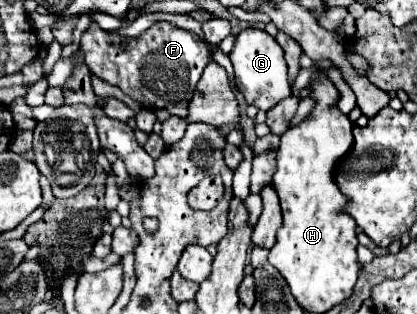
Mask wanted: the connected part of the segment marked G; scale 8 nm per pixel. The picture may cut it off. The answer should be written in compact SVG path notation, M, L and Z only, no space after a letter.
M248 27L240 35L236 35L234 47L228 57L234 65L236 87L244 95L248 105L256 105L258 109L268 111L278 101L292 95L290 81L288 81L288 67L286 61L282 59L282 49L278 47L278 41L272 35L268 35L264 29Z

